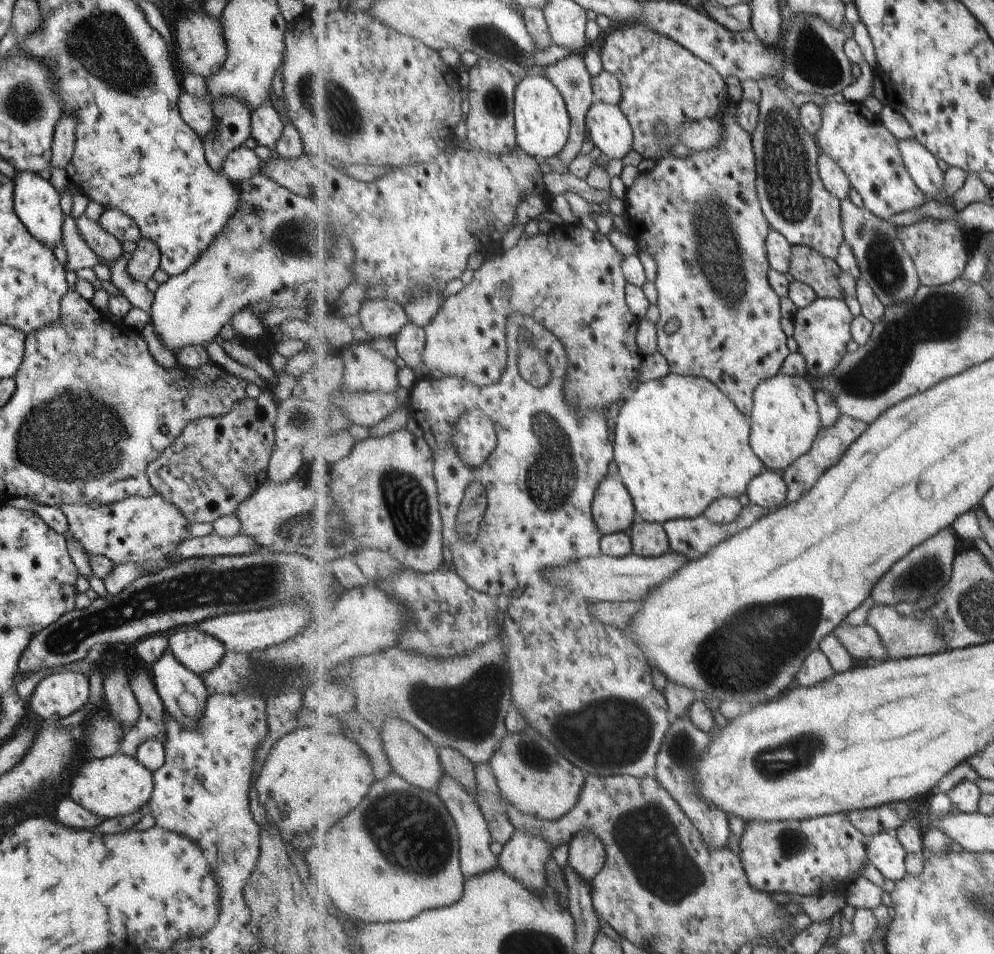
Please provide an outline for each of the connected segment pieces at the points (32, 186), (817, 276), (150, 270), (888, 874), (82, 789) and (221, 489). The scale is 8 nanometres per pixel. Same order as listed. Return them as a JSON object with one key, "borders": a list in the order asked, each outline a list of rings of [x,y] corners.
{"borders":[[[[15,172],[12,179],[13,202],[12,206],[17,219],[25,226],[32,238],[39,240],[49,250],[61,244],[61,226],[63,226],[63,212],[59,207],[59,196],[55,188],[47,180],[33,172]]],[[[793,245],[790,274],[795,281],[809,284],[820,298],[841,298],[843,288],[839,282],[842,270],[831,258],[823,256],[811,246]]],[[[140,238],[137,248],[126,262],[126,274],[133,283],[146,283],[159,267],[159,252],[151,240]]],[[[883,832],[867,839],[868,860],[885,879],[901,881],[907,876],[907,850],[896,832]]],[[[117,752],[113,756],[83,762],[69,782],[69,799],[104,821],[135,814],[137,808],[149,801],[153,785],[151,773],[134,756]]],[[[262,390],[256,398],[244,397],[235,402],[227,414],[219,417],[202,417],[189,422],[181,434],[145,466],[144,474],[149,484],[161,494],[165,502],[177,506],[177,510],[187,518],[187,522],[215,522],[219,516],[234,514],[235,508],[265,481],[270,454],[275,444],[275,418],[277,400],[271,392]]]]}

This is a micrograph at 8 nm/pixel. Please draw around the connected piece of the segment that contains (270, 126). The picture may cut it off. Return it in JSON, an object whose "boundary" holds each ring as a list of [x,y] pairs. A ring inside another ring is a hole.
{"boundary":[[[269,102],[250,112],[250,138],[255,140],[256,145],[265,146],[267,149],[274,148],[282,132],[281,120]]]}

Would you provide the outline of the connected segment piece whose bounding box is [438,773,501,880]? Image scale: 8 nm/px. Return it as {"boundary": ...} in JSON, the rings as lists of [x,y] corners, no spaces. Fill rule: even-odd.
{"boundary":[[[447,773],[441,778],[441,788],[439,788],[438,796],[449,810],[454,824],[456,825],[456,829],[458,830],[460,840],[460,862],[465,878],[471,880],[471,878],[481,876],[481,874],[485,874],[485,872],[497,870],[497,868],[501,866],[501,856],[495,855],[495,852],[491,850],[491,843],[494,842],[493,836],[489,827],[489,822],[485,819],[477,798],[473,798],[461,782],[457,782],[455,778],[451,778]]]}

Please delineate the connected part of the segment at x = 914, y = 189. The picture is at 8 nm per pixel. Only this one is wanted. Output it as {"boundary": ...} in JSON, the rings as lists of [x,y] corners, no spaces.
{"boundary":[[[828,98],[827,100],[822,106],[823,124],[817,135],[819,146],[824,154],[835,158],[835,162],[839,162],[839,166],[843,166],[845,174],[853,182],[854,189],[862,197],[864,206],[883,220],[887,220],[891,215],[917,210],[919,206],[923,206],[929,199],[926,199],[923,190],[920,190],[917,183],[911,178],[903,164],[898,139],[882,124],[879,116],[873,114],[865,104],[859,102],[834,102]]]}

